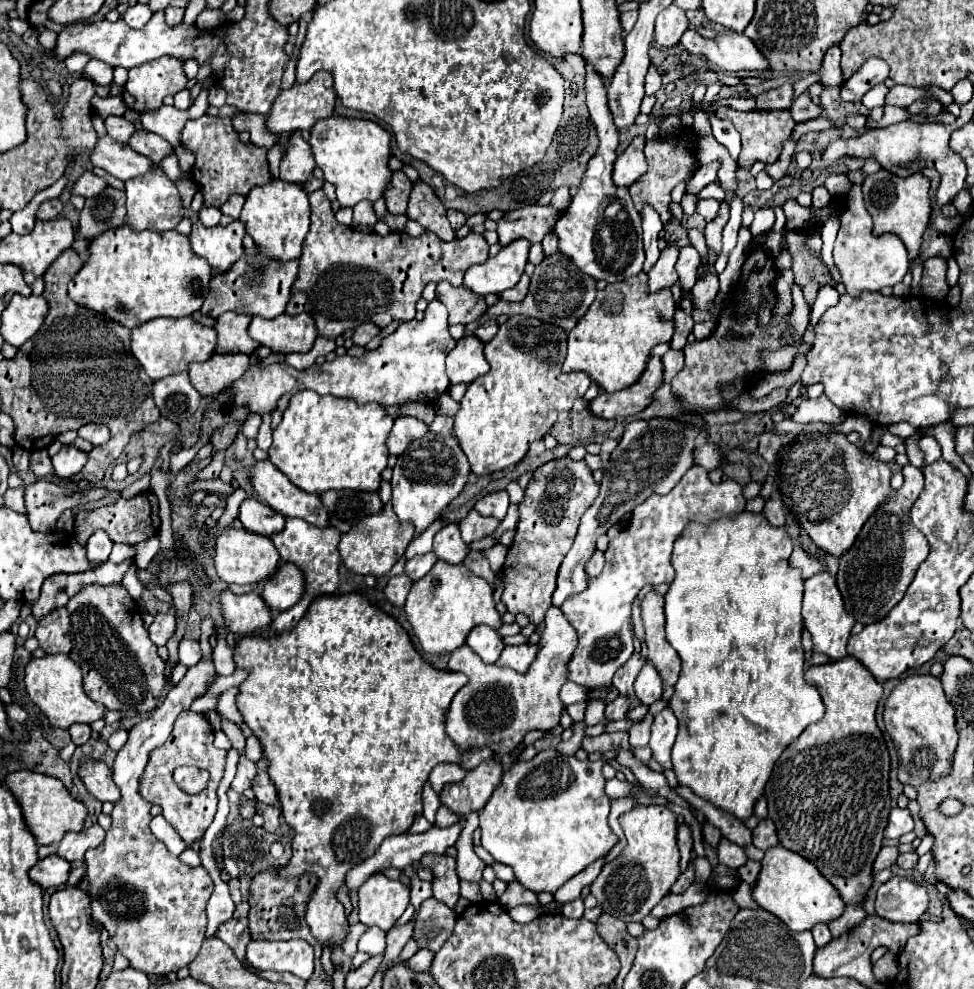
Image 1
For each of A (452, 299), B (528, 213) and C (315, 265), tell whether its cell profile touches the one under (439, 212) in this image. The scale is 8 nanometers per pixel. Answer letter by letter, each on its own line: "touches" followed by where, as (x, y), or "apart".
A: apart
B: apart
C: touches (439, 237)

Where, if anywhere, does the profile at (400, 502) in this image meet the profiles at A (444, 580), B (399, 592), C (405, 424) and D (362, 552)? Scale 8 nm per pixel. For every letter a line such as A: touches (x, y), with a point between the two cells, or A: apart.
A: apart
B: apart
C: touches (411, 442)
D: touches (403, 520)

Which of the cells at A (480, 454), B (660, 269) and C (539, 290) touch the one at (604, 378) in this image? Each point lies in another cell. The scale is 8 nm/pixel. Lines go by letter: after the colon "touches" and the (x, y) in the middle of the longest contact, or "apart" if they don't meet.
A: touches (564, 361)
B: touches (650, 289)
C: touches (584, 313)

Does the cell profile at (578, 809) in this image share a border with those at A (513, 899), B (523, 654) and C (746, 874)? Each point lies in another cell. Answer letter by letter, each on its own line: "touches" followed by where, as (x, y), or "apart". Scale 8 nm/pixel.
A: touches (526, 888)
B: apart
C: apart

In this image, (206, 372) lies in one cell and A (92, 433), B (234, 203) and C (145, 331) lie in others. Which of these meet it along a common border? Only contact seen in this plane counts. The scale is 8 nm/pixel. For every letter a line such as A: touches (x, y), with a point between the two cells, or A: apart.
A: apart
B: apart
C: touches (198, 361)

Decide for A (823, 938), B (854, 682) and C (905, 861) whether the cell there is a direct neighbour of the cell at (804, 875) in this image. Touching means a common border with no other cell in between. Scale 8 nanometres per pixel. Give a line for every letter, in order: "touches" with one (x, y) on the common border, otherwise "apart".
A: touches (818, 924)
B: touches (817, 869)
C: apart

